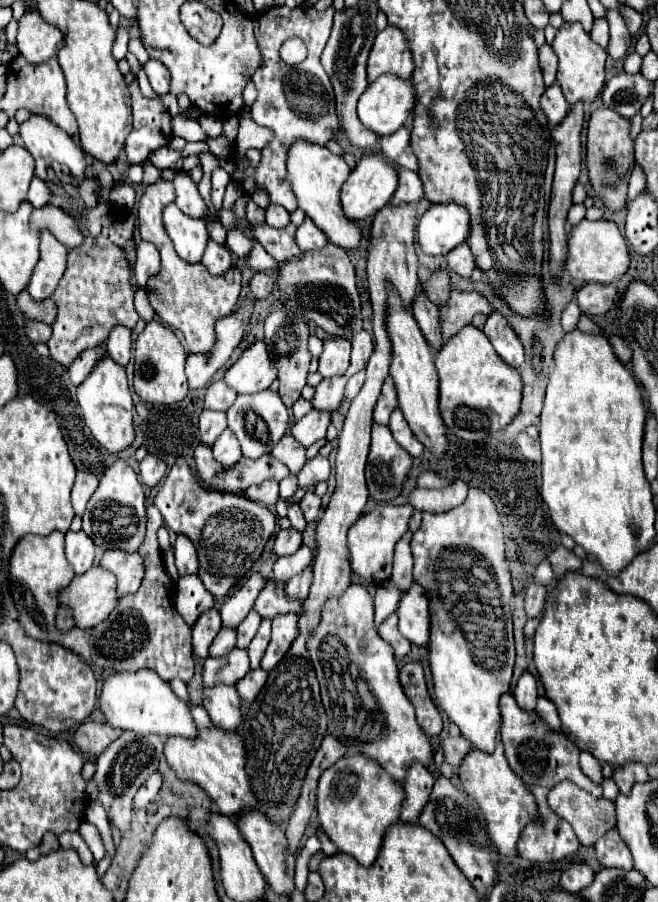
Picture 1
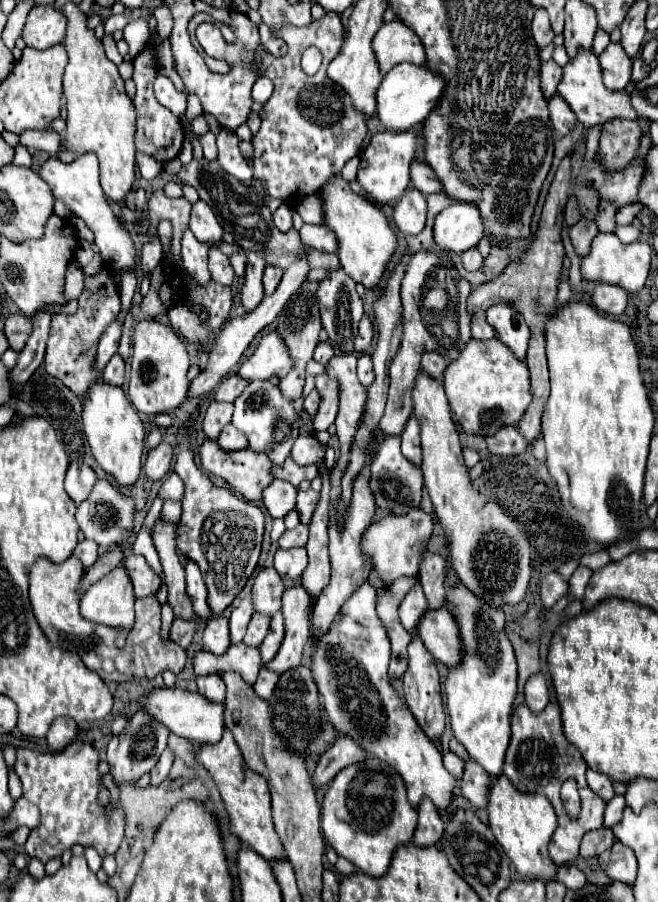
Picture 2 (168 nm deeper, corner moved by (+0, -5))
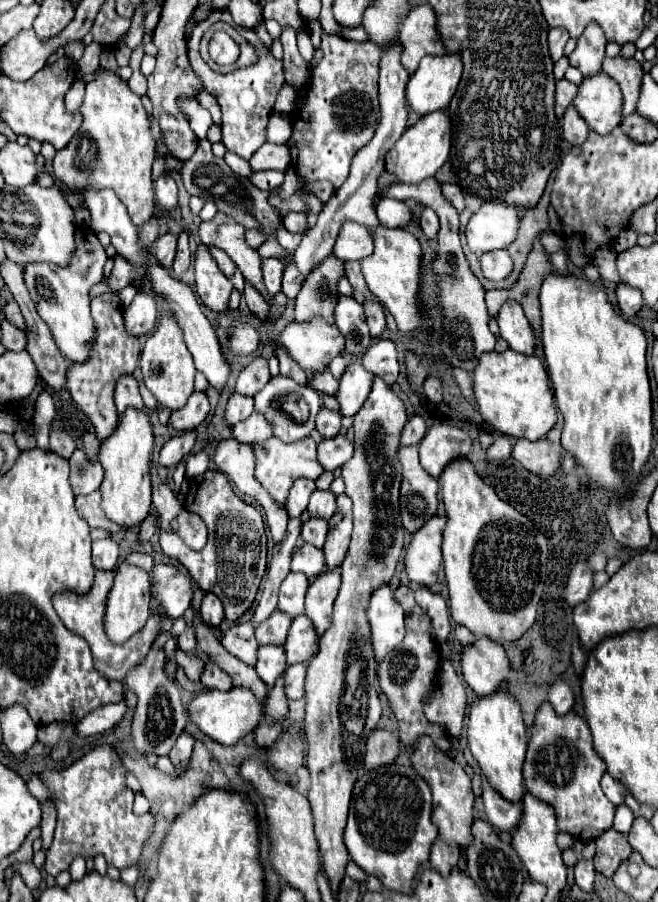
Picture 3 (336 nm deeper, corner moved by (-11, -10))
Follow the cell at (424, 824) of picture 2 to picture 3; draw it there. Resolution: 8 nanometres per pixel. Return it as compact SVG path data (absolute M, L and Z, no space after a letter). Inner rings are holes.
M437 838L435 844L433 844L433 848L431 848L429 864L431 864L435 870L439 870L443 876L447 876L449 870L457 864L459 856L461 856L461 850L459 850L457 844L447 844L447 842L443 842L441 838Z

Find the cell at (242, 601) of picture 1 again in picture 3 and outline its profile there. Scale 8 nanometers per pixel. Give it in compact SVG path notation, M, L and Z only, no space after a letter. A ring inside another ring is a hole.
M289 572L289 576L285 578L285 582L281 584L281 592L279 592L279 610L289 614L289 616L299 616L303 614L303 600L305 600L305 592L307 592L309 580L305 578L305 574L295 574Z

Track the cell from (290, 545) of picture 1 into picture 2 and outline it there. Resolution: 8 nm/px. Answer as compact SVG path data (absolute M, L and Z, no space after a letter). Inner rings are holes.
M298 525L296 529L284 531L284 535L278 539L278 545L282 549L290 549L290 547L304 547L308 541L308 527L306 525Z

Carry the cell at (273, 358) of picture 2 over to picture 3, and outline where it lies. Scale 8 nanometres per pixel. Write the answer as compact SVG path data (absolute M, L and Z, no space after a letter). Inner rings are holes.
M319 318L311 322L291 322L279 334L281 348L309 374L323 372L329 362L341 354L345 340L335 324Z

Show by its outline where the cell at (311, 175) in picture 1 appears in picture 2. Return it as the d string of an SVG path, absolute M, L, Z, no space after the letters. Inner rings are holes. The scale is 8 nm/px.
M340 175L324 183L320 191L324 203L324 225L330 227L338 237L338 255L342 269L366 289L378 287L382 273L396 251L396 233L388 225L388 219L384 217L382 209L354 195L350 185Z

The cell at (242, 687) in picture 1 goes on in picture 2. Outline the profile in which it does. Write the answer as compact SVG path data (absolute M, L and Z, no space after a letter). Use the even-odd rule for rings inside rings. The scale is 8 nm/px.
M264 667L264 669L260 671L260 675L258 675L258 681L254 683L254 689L258 691L258 695L260 695L262 699L270 701L270 699L272 699L272 695L274 695L274 689L276 689L278 679L280 679L280 675L278 675L278 673L268 671L268 669Z

